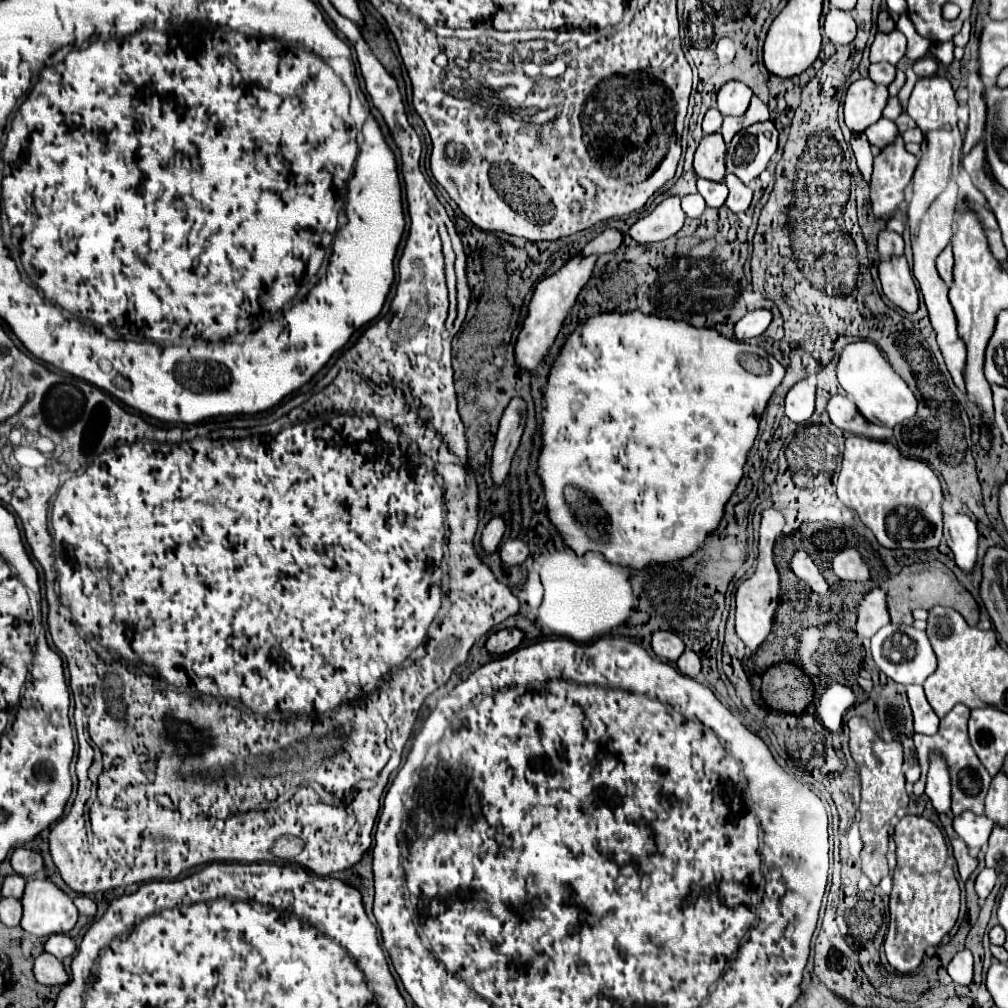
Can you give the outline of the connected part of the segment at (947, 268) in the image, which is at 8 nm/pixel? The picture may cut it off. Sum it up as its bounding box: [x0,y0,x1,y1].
[936,246,954,287]

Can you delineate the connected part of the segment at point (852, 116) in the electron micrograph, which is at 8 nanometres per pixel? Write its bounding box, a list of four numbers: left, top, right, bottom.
[844,78,888,132]

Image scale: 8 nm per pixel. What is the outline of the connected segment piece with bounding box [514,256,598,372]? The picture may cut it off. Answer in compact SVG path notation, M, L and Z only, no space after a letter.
M576 256L576 258L568 260L556 274L538 282L538 286L530 298L530 304L528 304L528 314L518 332L516 346L514 346L514 362L522 372L534 372L538 368L538 364L542 362L542 358L546 356L548 348L552 346L552 342L556 340L556 336L562 328L564 318L568 316L570 308L574 306L578 292L588 284L596 260L598 258Z

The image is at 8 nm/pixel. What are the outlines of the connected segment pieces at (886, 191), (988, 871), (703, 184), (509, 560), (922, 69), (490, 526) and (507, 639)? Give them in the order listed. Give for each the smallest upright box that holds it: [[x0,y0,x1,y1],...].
[[870,136,918,220],[976,868,996,902],[698,178,728,208],[500,538,528,568],[914,58,938,78],[480,516,506,554],[484,628,524,654]]

